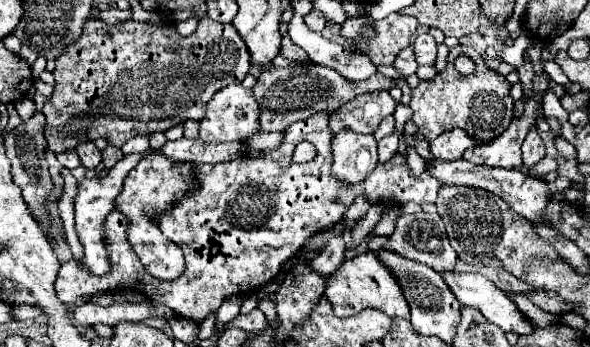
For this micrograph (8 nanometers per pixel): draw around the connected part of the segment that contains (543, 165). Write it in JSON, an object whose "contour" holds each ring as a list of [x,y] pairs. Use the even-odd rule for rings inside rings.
{"contour":[[[544,156],[544,160],[540,160],[536,166],[530,168],[530,172],[536,174],[536,176],[544,176],[544,174],[548,174],[552,170],[558,170],[558,160],[552,158],[552,156]]]}

